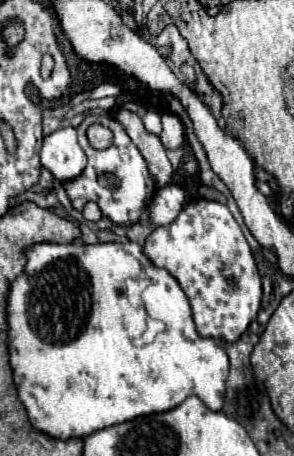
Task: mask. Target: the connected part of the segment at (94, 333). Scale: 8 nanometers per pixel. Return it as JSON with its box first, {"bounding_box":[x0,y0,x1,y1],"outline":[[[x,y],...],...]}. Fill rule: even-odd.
{"bounding_box":[6,242,228,440],"outline":[[[40,242],[40,244],[32,244],[30,248],[24,250],[26,252],[26,266],[24,266],[24,276],[18,276],[12,284],[10,284],[10,292],[8,292],[8,304],[6,304],[6,314],[8,314],[8,354],[10,354],[10,366],[12,366],[12,378],[18,390],[18,396],[28,412],[28,418],[32,422],[32,426],[36,430],[46,432],[52,438],[60,438],[60,440],[68,440],[68,438],[84,438],[96,430],[114,426],[114,424],[122,424],[128,420],[134,420],[138,416],[146,416],[146,414],[156,414],[156,412],[166,412],[172,410],[174,406],[182,404],[188,396],[198,396],[202,398],[202,402],[210,408],[210,410],[222,410],[224,404],[224,382],[228,378],[228,356],[226,352],[212,340],[212,338],[202,338],[196,332],[194,320],[192,320],[192,310],[188,304],[186,294],[182,292],[180,284],[174,280],[174,276],[168,274],[168,270],[154,266],[148,256],[142,252],[142,246],[136,246],[134,242],[126,242],[126,244],[118,244],[118,242],[106,242],[106,244],[48,244],[48,242]],[[146,276],[150,278],[150,286],[144,290],[142,294],[142,308],[132,308],[128,298],[124,296],[124,280],[126,278],[140,278]],[[136,312],[146,312],[144,316],[148,318],[156,318],[162,320],[166,324],[166,330],[160,332],[152,344],[146,346],[134,346],[132,338],[142,334],[144,324],[134,326],[134,314]]]}

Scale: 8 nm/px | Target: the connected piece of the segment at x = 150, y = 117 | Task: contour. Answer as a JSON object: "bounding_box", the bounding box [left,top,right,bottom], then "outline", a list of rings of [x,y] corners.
{"bounding_box":[142,112,162,134],"outline":[[[146,112],[146,116],[142,118],[144,120],[144,126],[150,134],[160,134],[162,132],[162,124],[160,124],[160,114],[158,112]]]}

